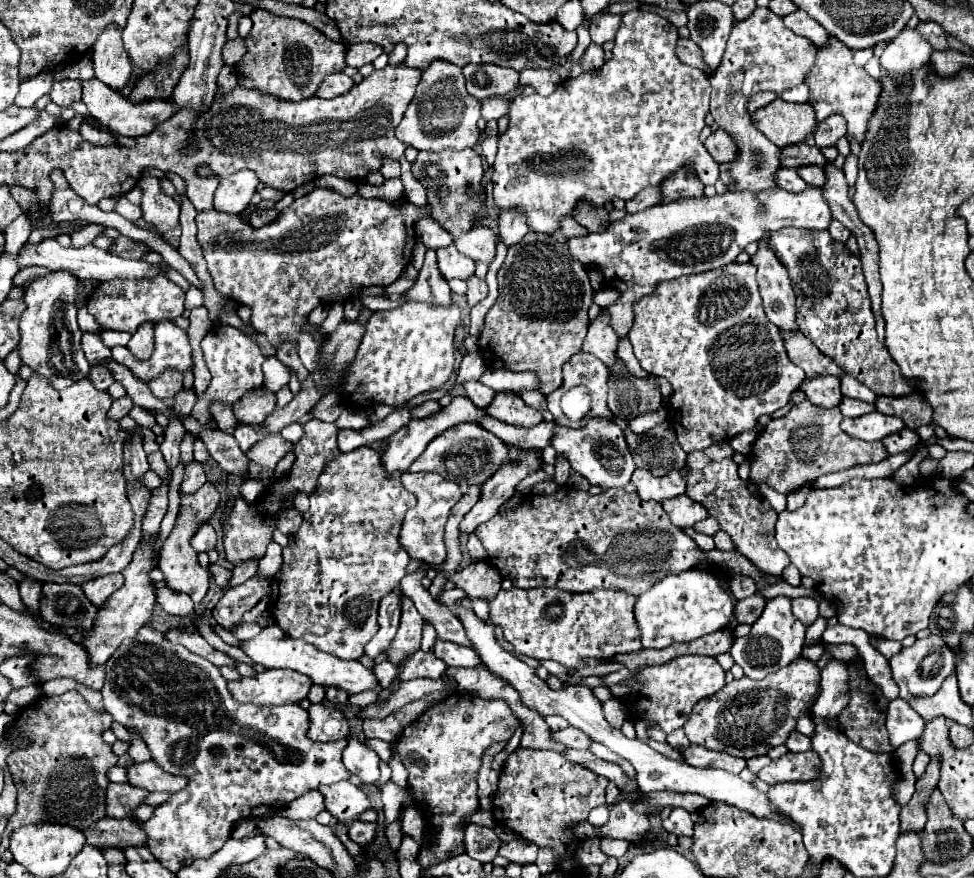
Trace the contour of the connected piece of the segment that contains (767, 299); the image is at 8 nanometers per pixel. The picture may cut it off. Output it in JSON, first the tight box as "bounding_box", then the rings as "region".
{"bounding_box":[750,236,796,332],"region":[[[768,236],[758,242],[760,248],[750,260],[758,268],[756,280],[760,284],[764,310],[770,322],[776,324],[782,332],[796,332],[796,296],[786,268],[778,262],[776,254],[766,248],[766,240]]]}

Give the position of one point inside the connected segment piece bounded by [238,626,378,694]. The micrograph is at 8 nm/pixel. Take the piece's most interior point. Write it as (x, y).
(271, 648)

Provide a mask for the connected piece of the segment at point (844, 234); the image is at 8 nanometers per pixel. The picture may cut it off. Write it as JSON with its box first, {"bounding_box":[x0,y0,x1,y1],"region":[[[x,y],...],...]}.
{"bounding_box":[828,220,850,244],"region":[[[834,220],[834,224],[830,226],[830,230],[828,230],[828,232],[832,234],[832,238],[834,238],[834,240],[838,240],[838,242],[842,242],[842,244],[846,244],[846,242],[848,242],[848,238],[850,238],[850,230],[848,230],[846,226],[838,224],[838,220]]]}

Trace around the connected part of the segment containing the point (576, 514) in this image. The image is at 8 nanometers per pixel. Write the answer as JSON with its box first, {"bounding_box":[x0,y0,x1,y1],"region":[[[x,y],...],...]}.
{"bounding_box":[476,486,704,596],"region":[[[562,486],[550,496],[530,494],[514,512],[508,512],[506,516],[498,514],[494,520],[482,524],[476,536],[488,552],[488,562],[518,588],[546,586],[570,592],[614,588],[640,596],[668,574],[690,570],[698,560],[704,558],[704,552],[698,548],[698,544],[670,522],[660,502],[644,502],[638,494],[628,494],[620,488],[598,496],[572,486]]]}

